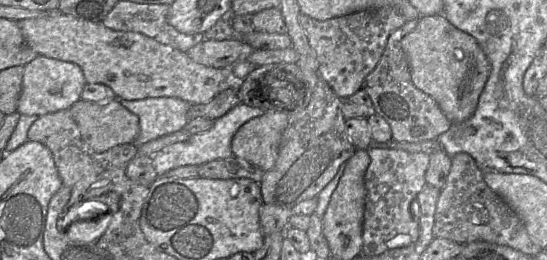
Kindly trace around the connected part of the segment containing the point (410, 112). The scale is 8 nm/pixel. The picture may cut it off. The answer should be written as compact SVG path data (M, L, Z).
M420 16L417 19L407 21L390 34L378 64L366 77L363 84L363 89L372 100L374 113L388 122L393 140L397 142L415 143L433 140L447 132L453 124L444 115L436 101L419 90L411 79L401 40L414 30L419 19Z

